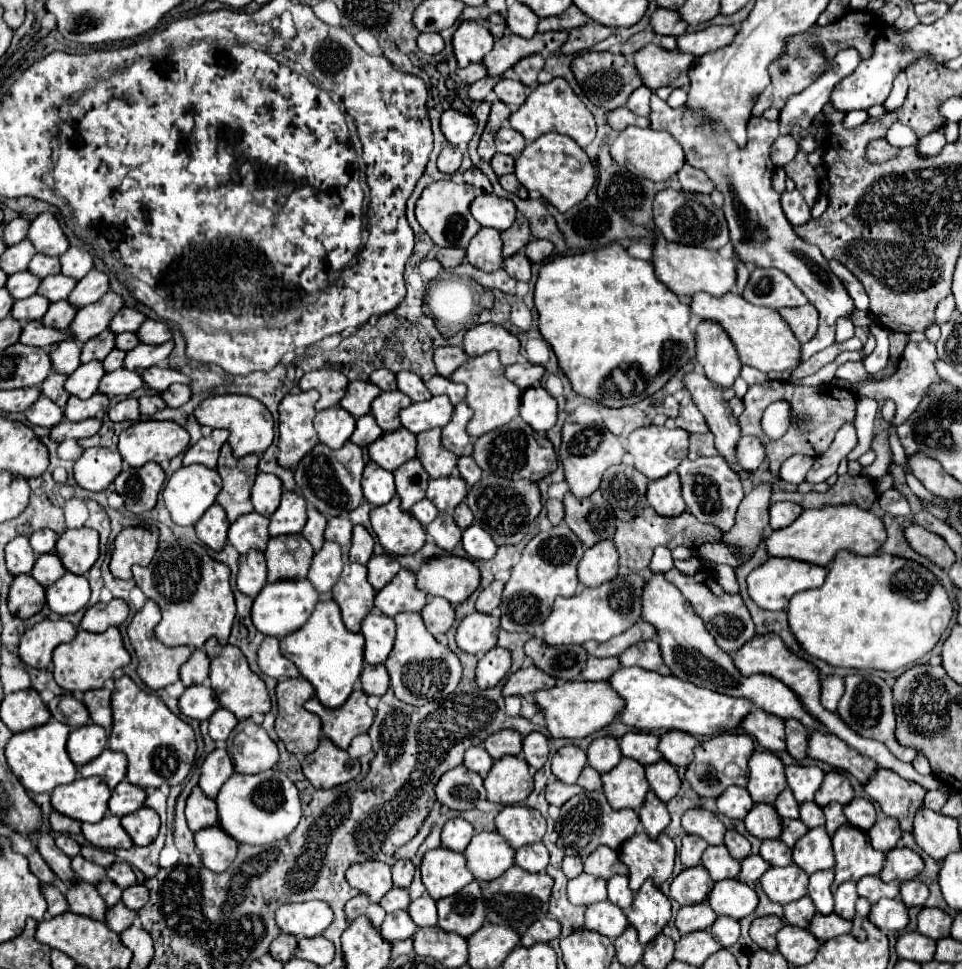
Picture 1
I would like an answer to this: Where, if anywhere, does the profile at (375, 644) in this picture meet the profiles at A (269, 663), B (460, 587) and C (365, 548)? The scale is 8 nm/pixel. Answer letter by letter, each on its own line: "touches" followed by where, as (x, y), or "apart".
A: apart
B: apart
C: apart

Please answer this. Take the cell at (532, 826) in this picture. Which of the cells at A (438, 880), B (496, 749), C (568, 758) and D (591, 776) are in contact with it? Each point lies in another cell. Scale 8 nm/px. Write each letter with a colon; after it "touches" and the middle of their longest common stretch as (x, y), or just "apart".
A: apart
B: apart
C: apart
D: apart

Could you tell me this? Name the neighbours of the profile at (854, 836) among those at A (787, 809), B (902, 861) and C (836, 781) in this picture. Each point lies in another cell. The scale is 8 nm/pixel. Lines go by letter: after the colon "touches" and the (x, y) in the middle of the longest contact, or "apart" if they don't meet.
A: apart
B: touches (883, 866)
C: apart

